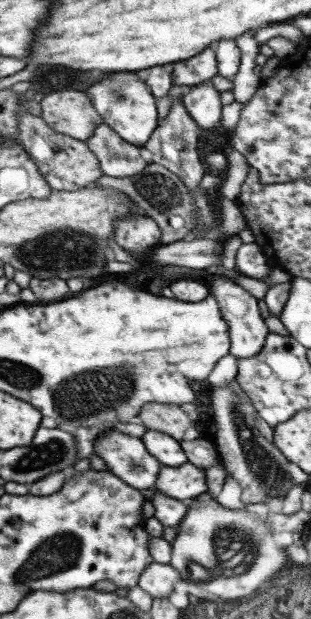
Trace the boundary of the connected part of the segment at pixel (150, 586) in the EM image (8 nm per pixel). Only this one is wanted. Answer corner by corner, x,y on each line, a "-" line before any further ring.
156,561
148,564
140,573
138,586
155,598
167,598
174,590
174,583
181,579
179,572
171,564

